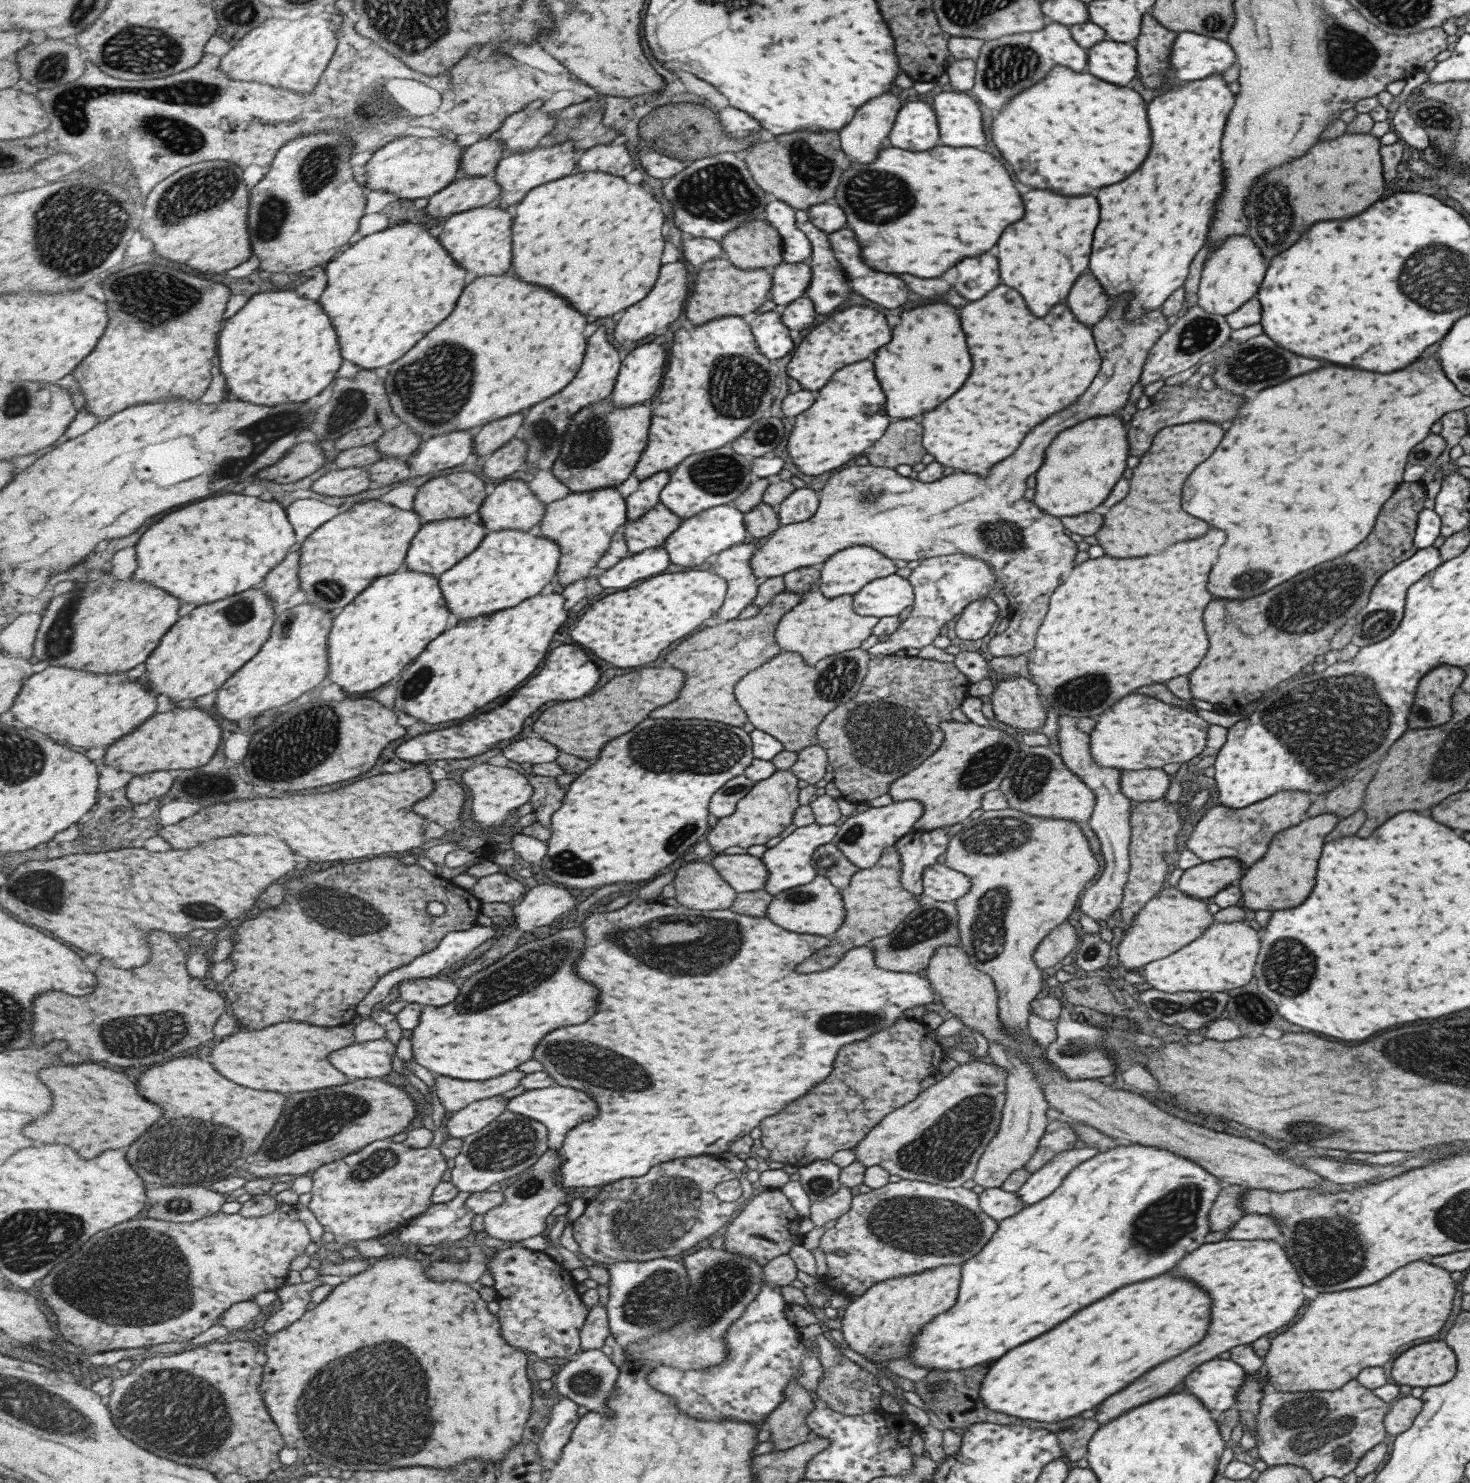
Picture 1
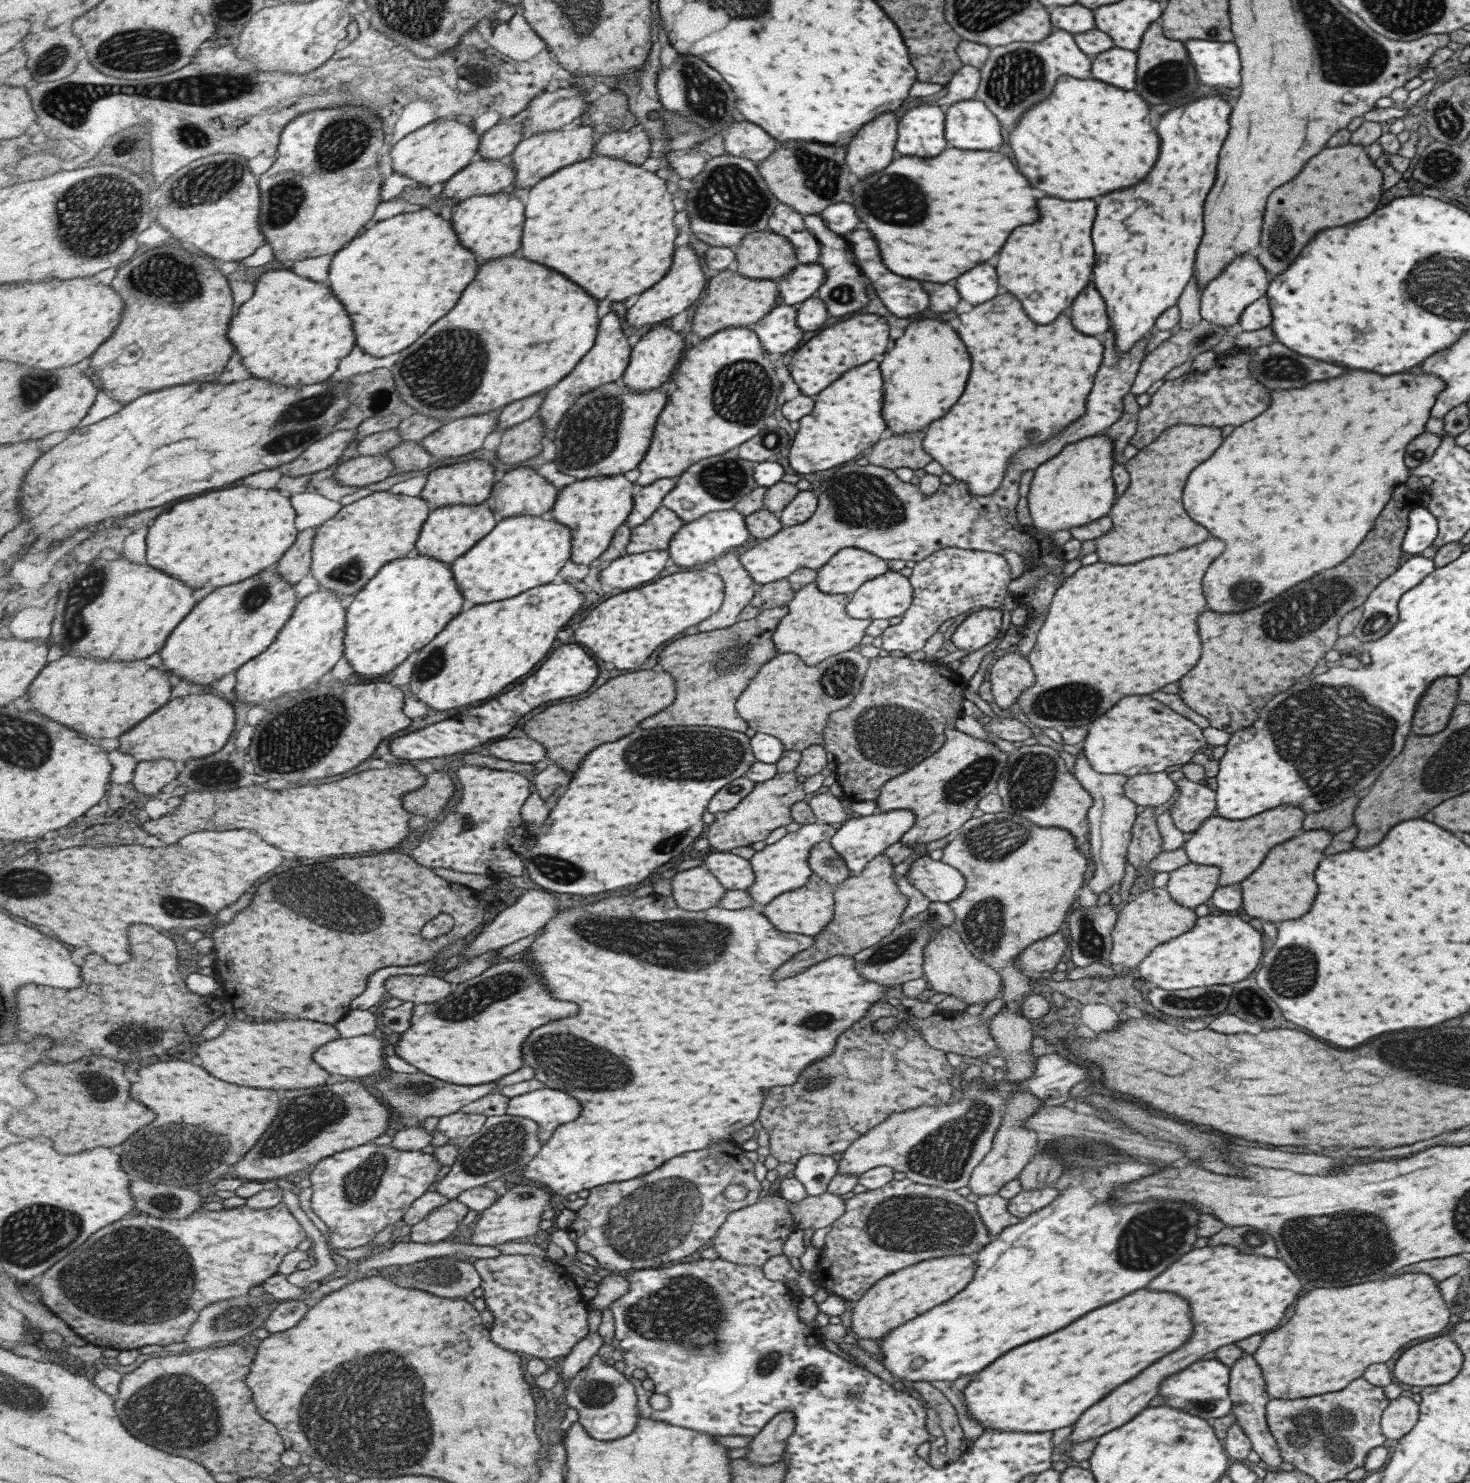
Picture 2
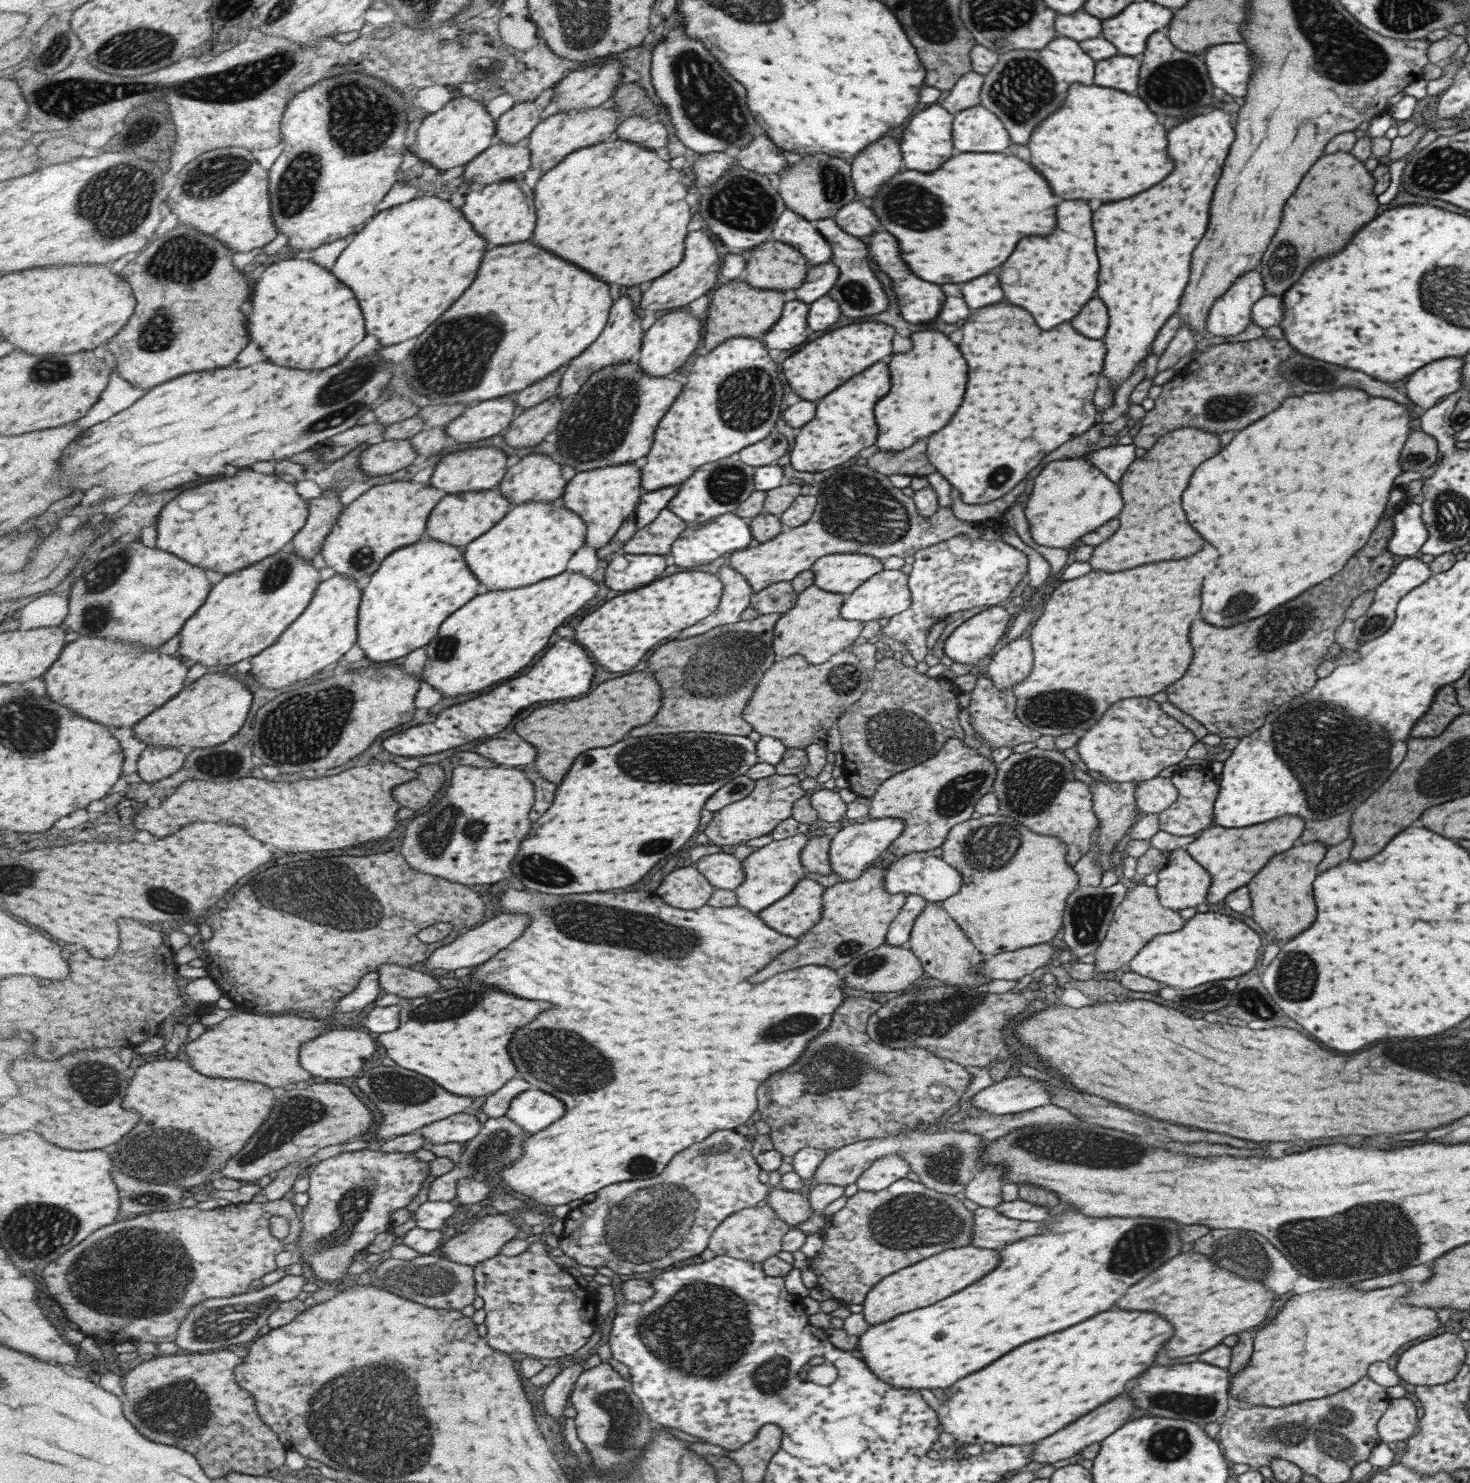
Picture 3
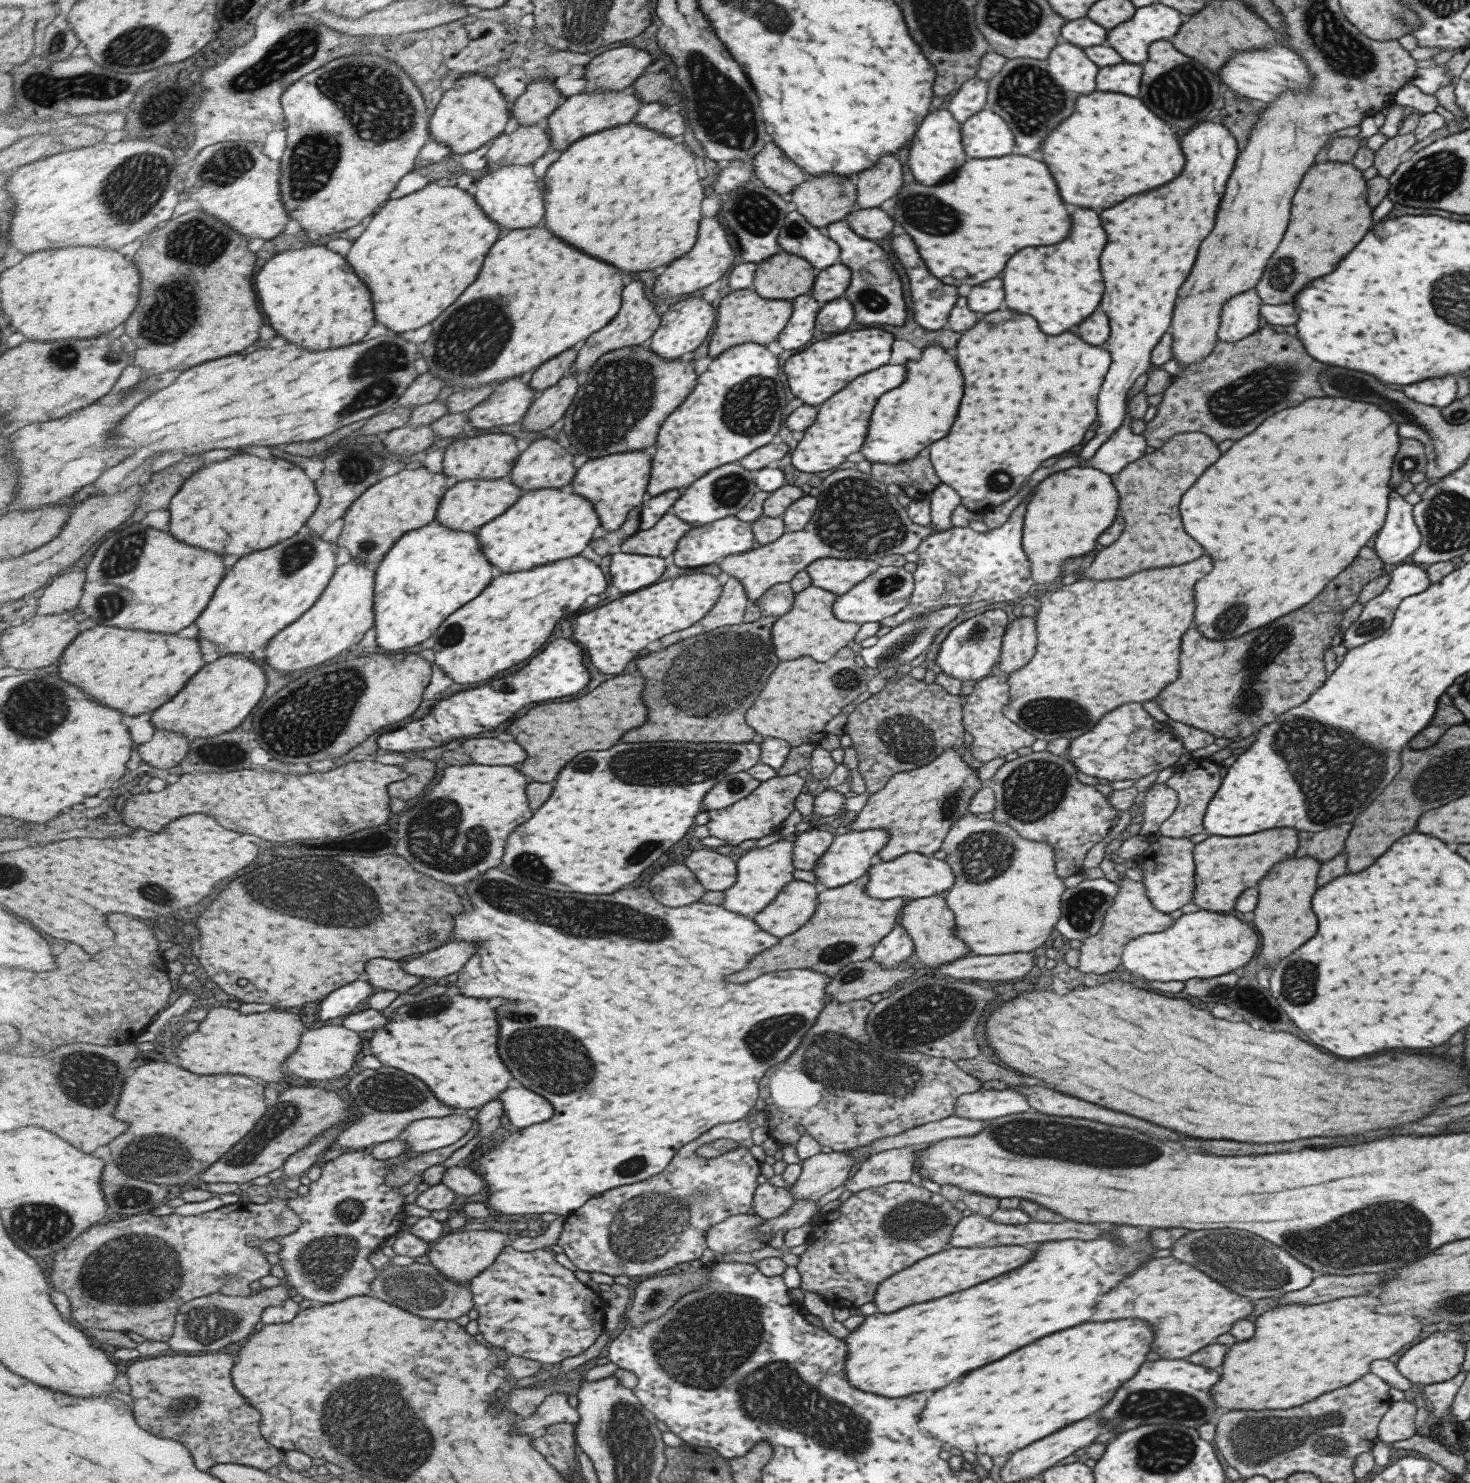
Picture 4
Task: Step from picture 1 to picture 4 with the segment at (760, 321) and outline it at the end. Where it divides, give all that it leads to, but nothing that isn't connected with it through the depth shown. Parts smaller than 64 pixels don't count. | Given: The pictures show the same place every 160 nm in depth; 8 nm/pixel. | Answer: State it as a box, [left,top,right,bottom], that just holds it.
[777,294,821,351]

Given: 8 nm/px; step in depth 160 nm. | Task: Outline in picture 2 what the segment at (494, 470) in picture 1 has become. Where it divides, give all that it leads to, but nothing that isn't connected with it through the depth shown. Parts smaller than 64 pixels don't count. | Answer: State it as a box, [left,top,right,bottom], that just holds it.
[495,415,546,465]

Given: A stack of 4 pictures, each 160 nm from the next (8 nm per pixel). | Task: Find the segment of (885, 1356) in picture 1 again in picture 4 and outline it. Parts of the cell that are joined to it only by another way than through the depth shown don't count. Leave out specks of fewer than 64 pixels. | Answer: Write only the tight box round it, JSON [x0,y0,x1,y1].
[873,1246,1031,1314]

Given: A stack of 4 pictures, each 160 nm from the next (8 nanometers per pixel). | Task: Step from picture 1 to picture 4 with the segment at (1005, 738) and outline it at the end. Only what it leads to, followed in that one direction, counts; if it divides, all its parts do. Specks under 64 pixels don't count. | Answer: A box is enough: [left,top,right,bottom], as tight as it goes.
[851,747,985,862]

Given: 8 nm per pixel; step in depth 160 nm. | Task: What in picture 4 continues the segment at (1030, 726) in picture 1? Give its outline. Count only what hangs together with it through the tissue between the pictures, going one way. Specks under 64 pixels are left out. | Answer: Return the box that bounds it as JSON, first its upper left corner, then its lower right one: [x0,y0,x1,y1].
[996,617,1035,675]

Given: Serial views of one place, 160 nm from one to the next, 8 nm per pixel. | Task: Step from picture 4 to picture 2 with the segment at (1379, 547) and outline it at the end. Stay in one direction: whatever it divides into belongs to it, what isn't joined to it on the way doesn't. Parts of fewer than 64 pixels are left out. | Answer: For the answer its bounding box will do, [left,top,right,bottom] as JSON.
[1401,506,1438,555]

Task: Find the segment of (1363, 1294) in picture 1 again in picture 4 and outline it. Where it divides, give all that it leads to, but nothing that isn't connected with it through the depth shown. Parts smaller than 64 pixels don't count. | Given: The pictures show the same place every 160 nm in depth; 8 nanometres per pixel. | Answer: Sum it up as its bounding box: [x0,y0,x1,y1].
[1211,1296,1421,1410]

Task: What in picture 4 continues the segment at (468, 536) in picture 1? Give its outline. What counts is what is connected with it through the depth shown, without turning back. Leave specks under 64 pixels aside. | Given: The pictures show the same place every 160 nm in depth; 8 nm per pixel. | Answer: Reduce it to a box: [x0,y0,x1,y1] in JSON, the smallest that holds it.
[436,473,524,533]

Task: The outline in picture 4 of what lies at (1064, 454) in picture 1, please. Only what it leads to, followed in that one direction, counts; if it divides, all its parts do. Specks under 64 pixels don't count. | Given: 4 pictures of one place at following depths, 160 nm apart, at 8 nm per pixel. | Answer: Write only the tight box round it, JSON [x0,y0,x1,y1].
[1021,467,1119,588]

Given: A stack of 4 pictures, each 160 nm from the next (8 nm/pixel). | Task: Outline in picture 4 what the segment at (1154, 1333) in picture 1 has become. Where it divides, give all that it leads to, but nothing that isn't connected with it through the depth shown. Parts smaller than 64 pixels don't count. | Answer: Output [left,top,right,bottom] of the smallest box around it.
[919,1318,1151,1457]

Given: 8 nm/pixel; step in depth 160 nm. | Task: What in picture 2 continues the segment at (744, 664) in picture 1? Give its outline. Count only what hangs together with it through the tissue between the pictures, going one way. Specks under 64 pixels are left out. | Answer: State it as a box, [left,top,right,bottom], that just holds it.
[643,606,787,733]

